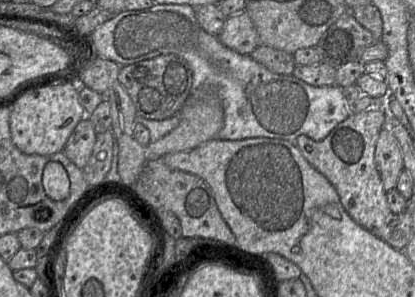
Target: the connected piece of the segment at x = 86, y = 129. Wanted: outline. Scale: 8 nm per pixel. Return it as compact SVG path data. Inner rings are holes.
M85 116L75 127L63 149L63 153L80 169L83 169L96 143L97 133L89 116Z

